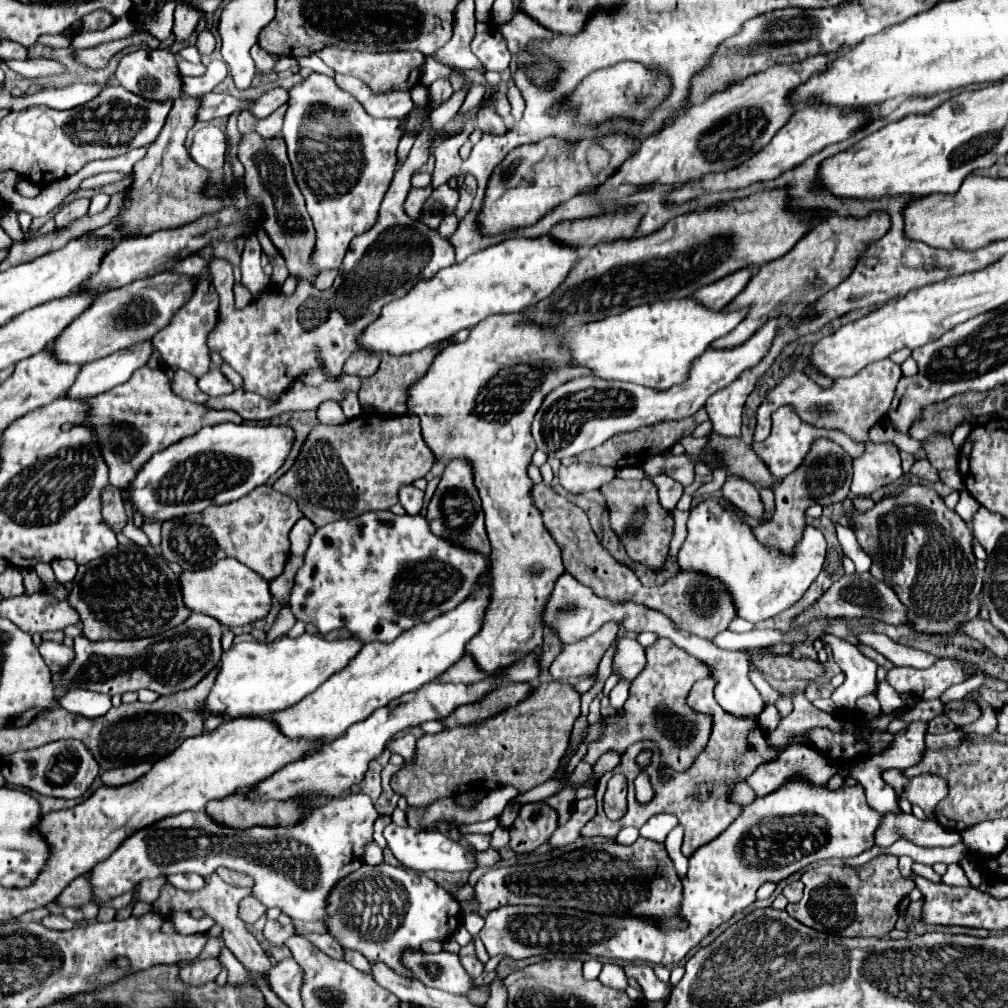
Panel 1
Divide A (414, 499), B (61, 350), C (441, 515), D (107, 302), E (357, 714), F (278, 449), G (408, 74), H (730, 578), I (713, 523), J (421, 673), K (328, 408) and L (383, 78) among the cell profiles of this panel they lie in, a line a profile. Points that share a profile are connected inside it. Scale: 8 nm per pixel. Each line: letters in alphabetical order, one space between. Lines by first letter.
A
B D
C
E J
F
G L
H I
K

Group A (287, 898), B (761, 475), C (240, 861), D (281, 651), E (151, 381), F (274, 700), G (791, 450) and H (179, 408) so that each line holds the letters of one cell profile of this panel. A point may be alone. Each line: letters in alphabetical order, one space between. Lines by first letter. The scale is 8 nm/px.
A C
B
D F
E H
G

